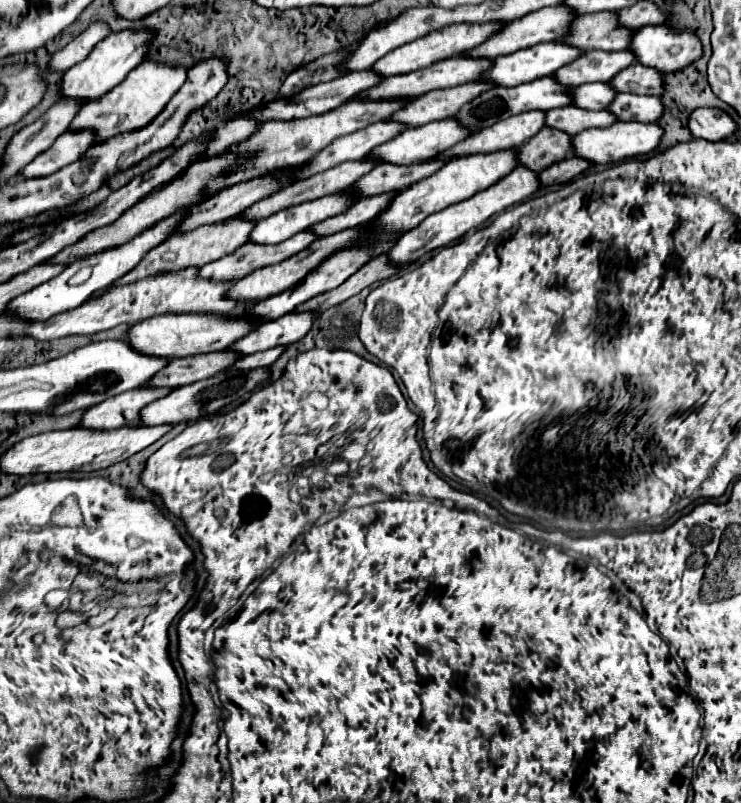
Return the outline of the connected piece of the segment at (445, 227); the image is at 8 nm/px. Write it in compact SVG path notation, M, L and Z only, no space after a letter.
M519 166L507 174L505 178L501 178L501 182L493 184L491 188L485 188L481 192L477 192L475 196L463 200L463 202L457 202L455 206L449 206L447 210L441 210L439 214L431 214L427 216L419 226L415 226L415 230L409 230L407 234L403 234L395 246L389 250L391 252L391 260L395 262L409 262L409 260L417 260L419 256L435 250L435 248L441 248L441 246L447 246L451 244L453 240L461 238L467 230L475 228L475 226L481 226L485 220L489 220L493 214L497 212L503 212L507 210L509 206L515 206L523 200L527 200L527 196L531 194L537 194L541 188L541 182L539 182L539 174L535 174L533 170L521 170Z

